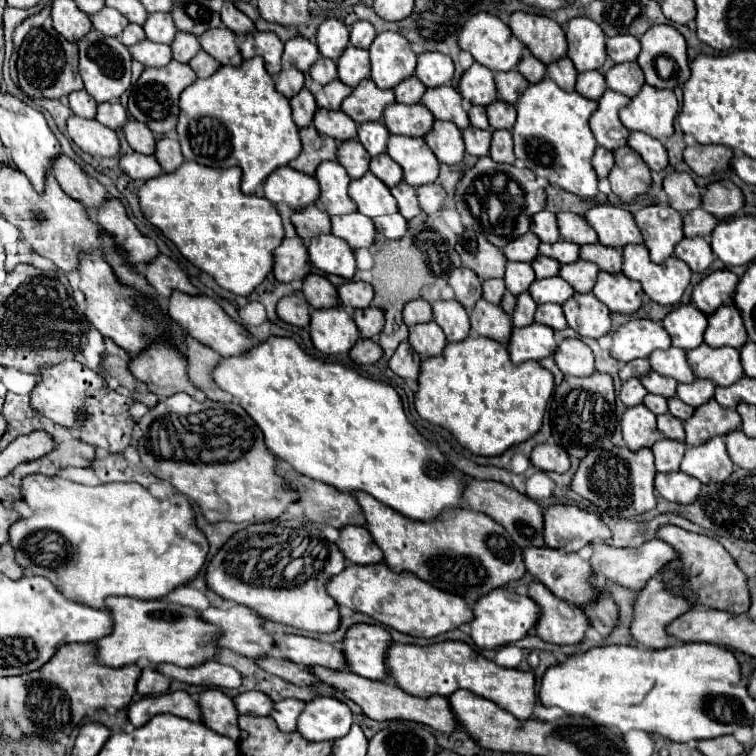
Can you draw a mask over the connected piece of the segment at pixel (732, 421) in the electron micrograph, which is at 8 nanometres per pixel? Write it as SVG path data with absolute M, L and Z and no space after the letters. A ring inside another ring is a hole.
M710 400L696 408L692 418L684 422L686 430L686 444L698 446L710 440L712 436L724 436L732 430L738 430L742 426L740 416L736 410L722 408L716 400Z

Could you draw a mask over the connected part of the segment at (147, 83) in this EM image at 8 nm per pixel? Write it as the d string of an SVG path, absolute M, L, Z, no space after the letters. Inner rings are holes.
M200 50L188 64L182 64L182 62L172 60L168 66L162 66L162 68L146 68L142 72L142 76L138 78L138 82L130 90L128 112L138 122L146 124L158 136L164 136L164 134L168 134L168 132L172 132L176 128L178 112L180 112L178 98L180 98L182 90L186 86L190 86L196 80L196 76L198 78L208 78L208 76L212 76L220 68L220 64L210 54L206 54L204 50ZM194 72L196 72L196 76L194 76Z

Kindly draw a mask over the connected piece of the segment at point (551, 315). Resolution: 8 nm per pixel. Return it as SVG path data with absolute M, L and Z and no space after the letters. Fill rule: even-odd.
M542 304L536 308L534 314L534 322L538 324L546 324L552 330L564 330L566 328L566 318L562 312L560 304Z

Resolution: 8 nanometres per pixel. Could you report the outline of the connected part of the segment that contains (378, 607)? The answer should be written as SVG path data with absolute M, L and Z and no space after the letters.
M384 562L374 566L350 564L344 572L334 576L334 580L330 580L328 592L340 606L368 614L380 624L416 638L436 638L438 634L454 630L474 618L472 608L460 596L442 592L414 574L396 574Z

